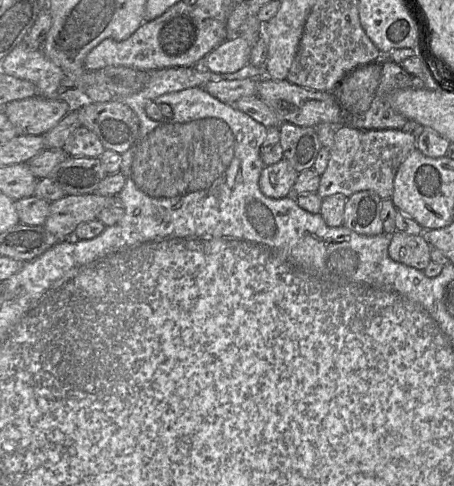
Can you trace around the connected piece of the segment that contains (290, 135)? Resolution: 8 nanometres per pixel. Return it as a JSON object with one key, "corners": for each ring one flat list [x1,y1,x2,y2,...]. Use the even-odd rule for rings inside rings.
{"corners":[[283,122,279,129,283,159,298,173,311,169,322,148,315,127,302,127]]}

